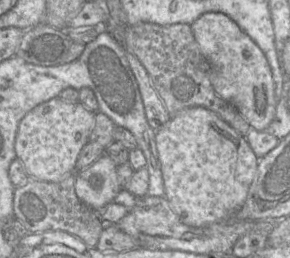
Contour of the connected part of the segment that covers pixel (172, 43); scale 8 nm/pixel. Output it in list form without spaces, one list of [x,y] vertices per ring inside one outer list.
[[[148,22],[128,25],[124,30],[123,47],[126,53],[136,56],[145,68],[171,116],[185,108],[204,107],[216,113],[245,138],[251,126],[234,106],[215,93],[210,81],[210,66],[200,52],[190,25],[160,26]]]

